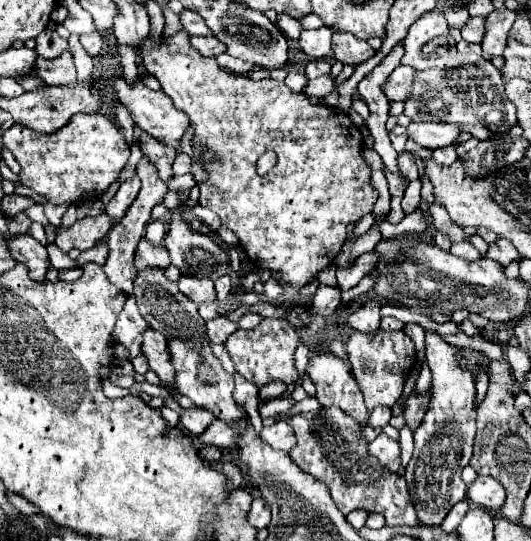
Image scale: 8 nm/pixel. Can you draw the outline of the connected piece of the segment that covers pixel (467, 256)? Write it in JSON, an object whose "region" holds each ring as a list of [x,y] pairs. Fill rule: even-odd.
{"region":[[[457,242],[457,244],[453,244],[453,246],[451,246],[451,254],[453,254],[453,256],[459,256],[459,258],[463,258],[463,260],[469,260],[469,262],[481,258],[479,250],[475,250],[469,242]]]}

